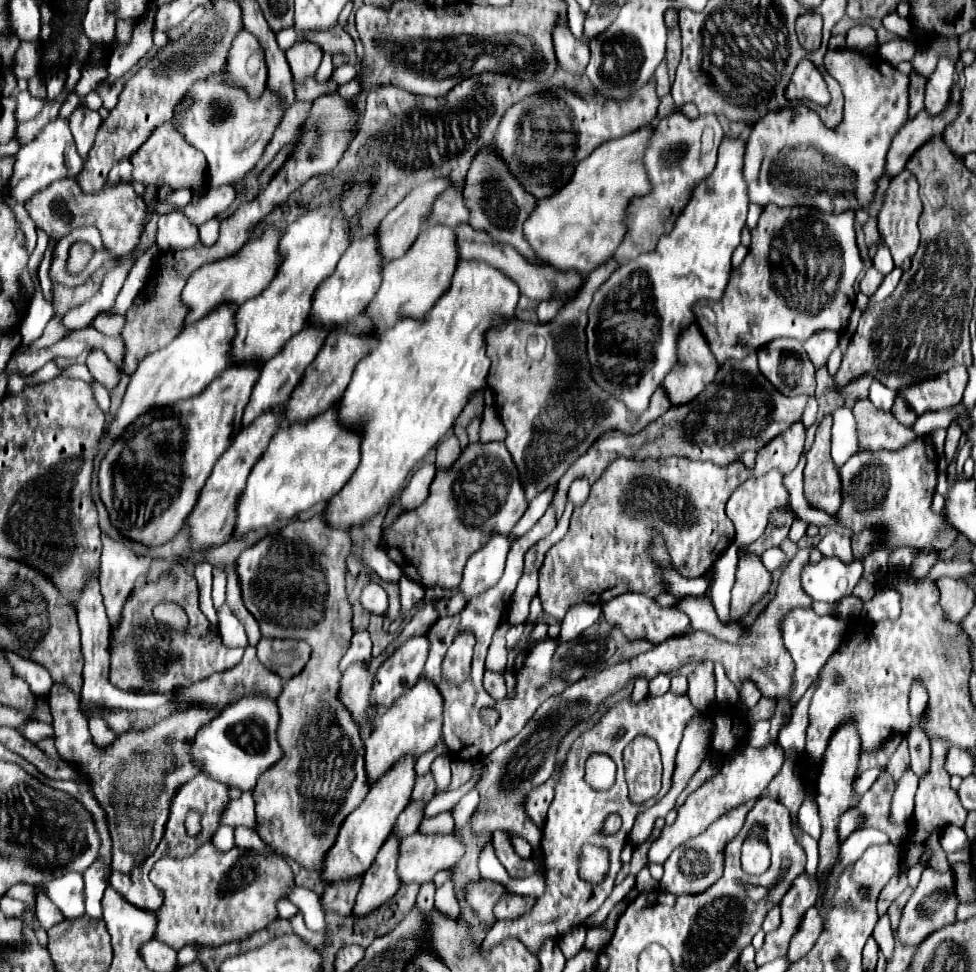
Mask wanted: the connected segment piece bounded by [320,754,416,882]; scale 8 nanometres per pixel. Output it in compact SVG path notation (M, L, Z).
M406 754L406 756L402 756L402 760L398 760L390 768L390 772L380 776L370 786L370 792L368 792L366 800L344 820L344 824L340 828L340 834L338 834L338 840L330 848L330 852L324 860L324 868L322 868L322 874L320 874L322 880L326 880L326 882L344 880L346 876L358 876L358 874L362 874L370 868L370 864L374 862L380 846L390 836L398 814L410 804L410 794L412 794L414 784L416 784L414 764L416 764L416 758Z

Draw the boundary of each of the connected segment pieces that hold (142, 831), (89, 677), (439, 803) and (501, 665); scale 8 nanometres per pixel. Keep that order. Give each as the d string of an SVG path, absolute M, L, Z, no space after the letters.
M54 684L50 694L50 712L54 718L56 750L62 760L72 764L84 782L90 786L98 804L106 810L108 830L112 836L112 862L110 870L128 874L136 864L154 854L162 840L164 826L170 816L170 806L164 806L166 778L172 776L172 798L174 794L196 774L200 766L190 756L190 744L196 732L212 722L220 712L212 706L194 706L186 712L172 714L152 726L132 730L116 740L116 744L98 748L92 744L88 732L88 720L78 710L78 698L64 686Z
M90 576L82 588L80 600L78 600L78 624L82 632L82 654L84 654L84 688L82 688L82 702L86 706L98 704L106 708L128 707L135 710L154 711L168 700L172 699L176 691L170 694L142 694L134 691L125 691L108 682L108 668L110 668L110 656L108 656L108 636L110 636L110 624L108 616L102 604L102 594L100 594L100 584L98 576Z
M468 780L462 788L458 788L458 790L450 790L450 792L444 792L444 794L438 794L438 796L434 796L430 802L428 802L428 806L426 806L426 810L424 810L424 816L436 816L436 814L440 814L440 812L446 812L446 810L450 810L450 808L454 808L460 800L462 800L462 796L464 794L468 794L470 790L474 790L474 780Z
M510 622L502 624L496 632L494 632L494 640L490 644L490 650L488 650L488 656L486 656L486 670L494 670L494 672L504 672L506 670L506 656L508 656L508 650L506 650L506 632L510 628Z

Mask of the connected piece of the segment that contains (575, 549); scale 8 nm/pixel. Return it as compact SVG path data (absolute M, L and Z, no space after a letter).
M802 422L792 424L782 436L776 436L758 452L756 464L752 468L746 468L742 462L732 462L728 466L716 466L712 462L694 462L688 458L644 458L644 460L628 460L620 458L614 460L606 472L590 486L588 500L574 508L570 518L568 534L562 542L552 546L546 552L544 564L540 568L540 602L548 616L562 622L568 608L578 602L608 602L614 596L626 594L626 592L638 592L646 594L648 598L656 598L658 594L664 594L664 576L660 566L654 562L654 558L648 556L648 546L652 542L654 532L662 532L666 546L670 546L672 556L672 568L684 576L684 578L700 578L704 576L710 566L720 558L724 548L734 540L734 524L726 516L726 502L732 496L732 492L746 482L748 478L762 476L766 470L777 469L783 474L788 474L796 468L798 458L804 448L806 430Z

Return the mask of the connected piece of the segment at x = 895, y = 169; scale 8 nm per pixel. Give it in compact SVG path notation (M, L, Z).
M956 103L944 110L945 118L942 118L942 114L936 118L926 116L922 110L914 120L908 120L892 140L884 174L896 178L904 170L908 158L920 148L920 144L924 144L934 134L942 134L942 130L954 120L954 114L955 120L958 118L959 111L959 103Z

